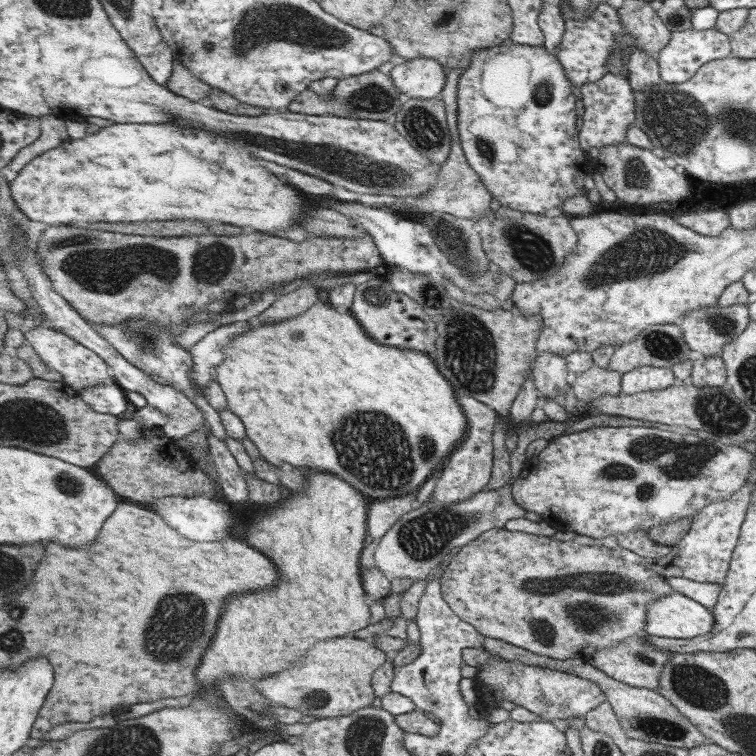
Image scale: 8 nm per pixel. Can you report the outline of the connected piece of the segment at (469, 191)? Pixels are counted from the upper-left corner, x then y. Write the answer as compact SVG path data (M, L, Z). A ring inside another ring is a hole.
M453 72L447 76L449 76L449 80L445 80L445 92L441 92L441 102L445 104L445 118L447 118L447 128L449 128L449 136L451 136L451 148L449 148L447 160L437 168L435 182L429 184L427 192L411 196L411 198L415 198L413 204L407 204L407 202L403 202L403 204L371 204L371 208L391 210L391 212L409 210L411 214L445 212L445 214L451 214L455 218L469 218L469 220L481 218L481 212L485 212L489 208L491 192L477 178L477 174L469 168L467 160L463 158L463 150L461 150L461 140L459 140L459 130L457 130L457 104L455 104L455 86L457 86L457 78L461 76L461 72Z

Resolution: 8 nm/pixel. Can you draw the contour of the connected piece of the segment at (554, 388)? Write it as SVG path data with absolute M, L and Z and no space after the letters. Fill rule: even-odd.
M539 352L531 362L531 376L535 388L539 390L539 396L547 396L555 402L569 388L571 378L565 358L555 352Z

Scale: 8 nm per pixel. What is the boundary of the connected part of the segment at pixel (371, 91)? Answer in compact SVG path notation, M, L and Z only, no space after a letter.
M371 70L365 72L361 76L349 76L343 78L337 88L333 90L331 96L327 96L327 100L317 98L315 94L311 94L309 90L301 92L301 96L297 96L287 108L289 112L295 114L309 114L309 116L339 116L339 118L355 118L355 120L363 120L363 118L379 118L381 122L389 116L395 116L401 108L401 94L397 92L397 88L391 82L391 76L381 74L379 70Z

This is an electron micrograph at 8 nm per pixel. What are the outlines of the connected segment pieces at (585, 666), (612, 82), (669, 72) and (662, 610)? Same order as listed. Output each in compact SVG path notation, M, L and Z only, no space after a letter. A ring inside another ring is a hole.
M485 638L483 648L489 650L491 654L507 658L507 660L517 660L517 662L523 662L523 664L539 666L539 668L549 668L549 670L555 670L555 672L567 672L571 676L579 676L579 678L595 682L601 688L601 692L605 694L605 704L611 706L613 714L619 720L619 726L621 726L623 734L629 740L661 744L663 748L683 748L683 750L689 750L689 748L693 748L697 744L705 744L707 742L707 738L689 722L689 718L685 718L667 698L663 698L661 694L657 694L653 690L647 690L647 688L635 688L635 686L627 686L623 682L617 682L617 680L609 678L607 674L603 674L601 670L593 668L585 658L555 660L555 658L541 656L541 654L535 654L531 650L523 650L523 648L517 648L517 646L499 642L499 640L491 640L491 638Z
M607 72L601 80L593 84L583 84L581 90L581 102L585 108L583 122L581 122L581 148L599 152L607 144L621 144L625 142L625 128L633 124L633 102L631 102L631 92L629 92L629 82L621 74Z
M683 30L683 32L669 32L667 46L657 54L657 66L661 74L661 82L665 84L685 84L687 78L691 78L699 66L711 60L719 58L731 58L727 36L715 32L715 30Z
M663 594L647 604L643 636L663 640L693 640L707 636L713 628L713 614L683 594Z

